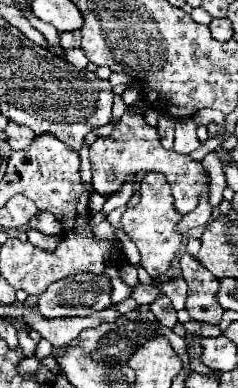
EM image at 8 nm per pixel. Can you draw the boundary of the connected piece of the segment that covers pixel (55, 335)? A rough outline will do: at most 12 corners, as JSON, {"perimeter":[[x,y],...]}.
{"perimeter":[[25,307],[25,323],[53,347],[69,345],[83,329],[121,317],[113,307],[89,317],[43,319]]}

